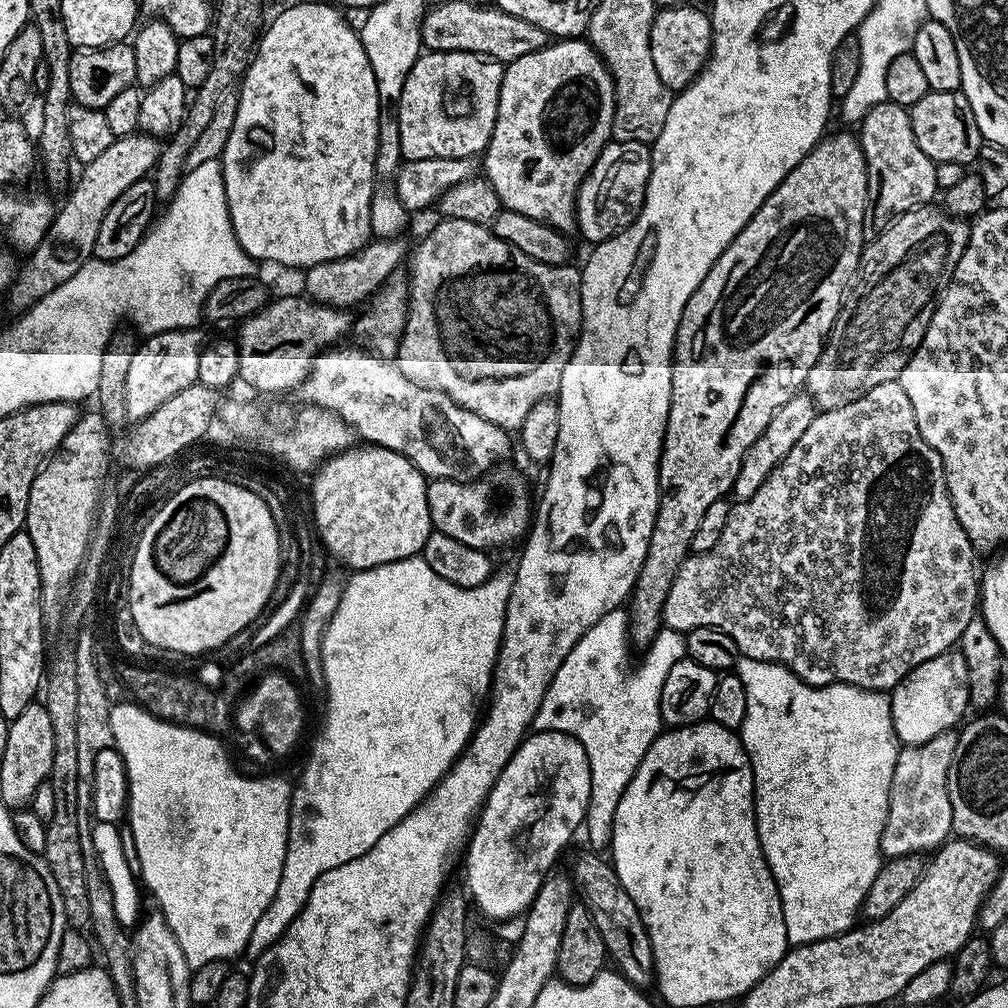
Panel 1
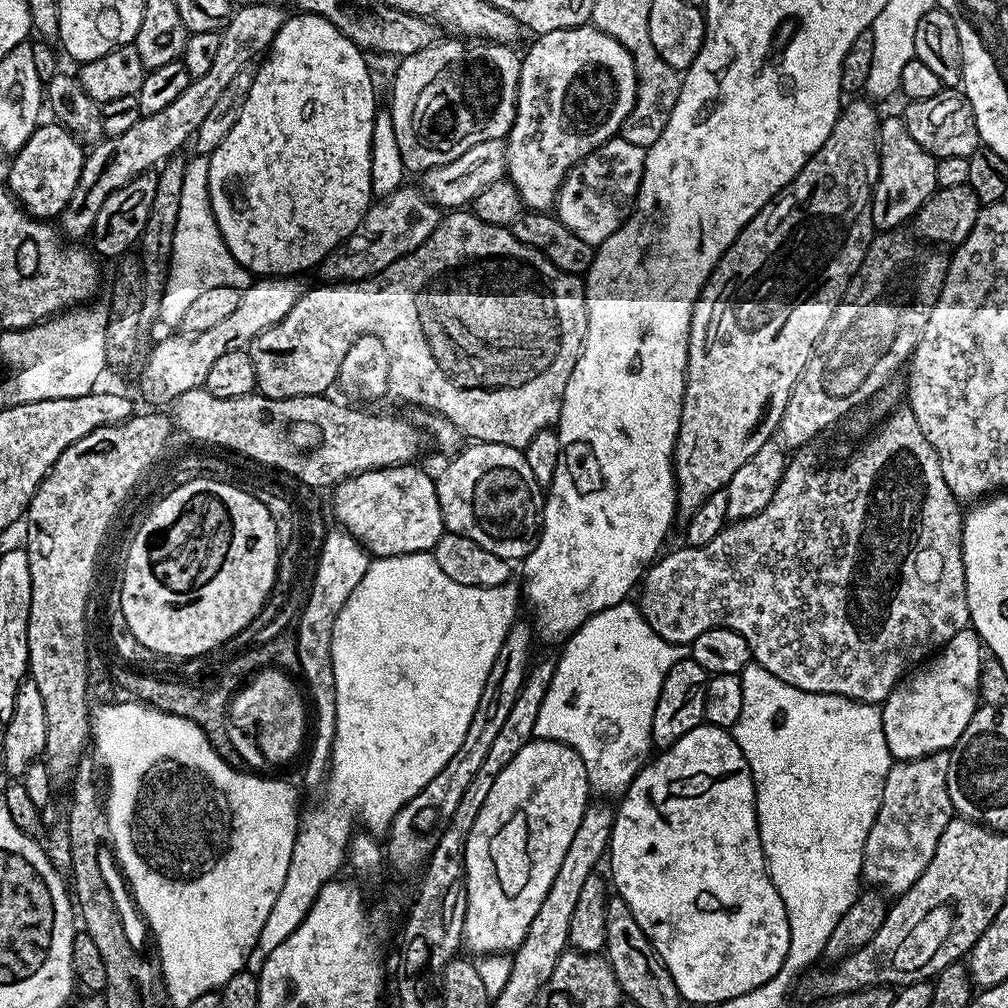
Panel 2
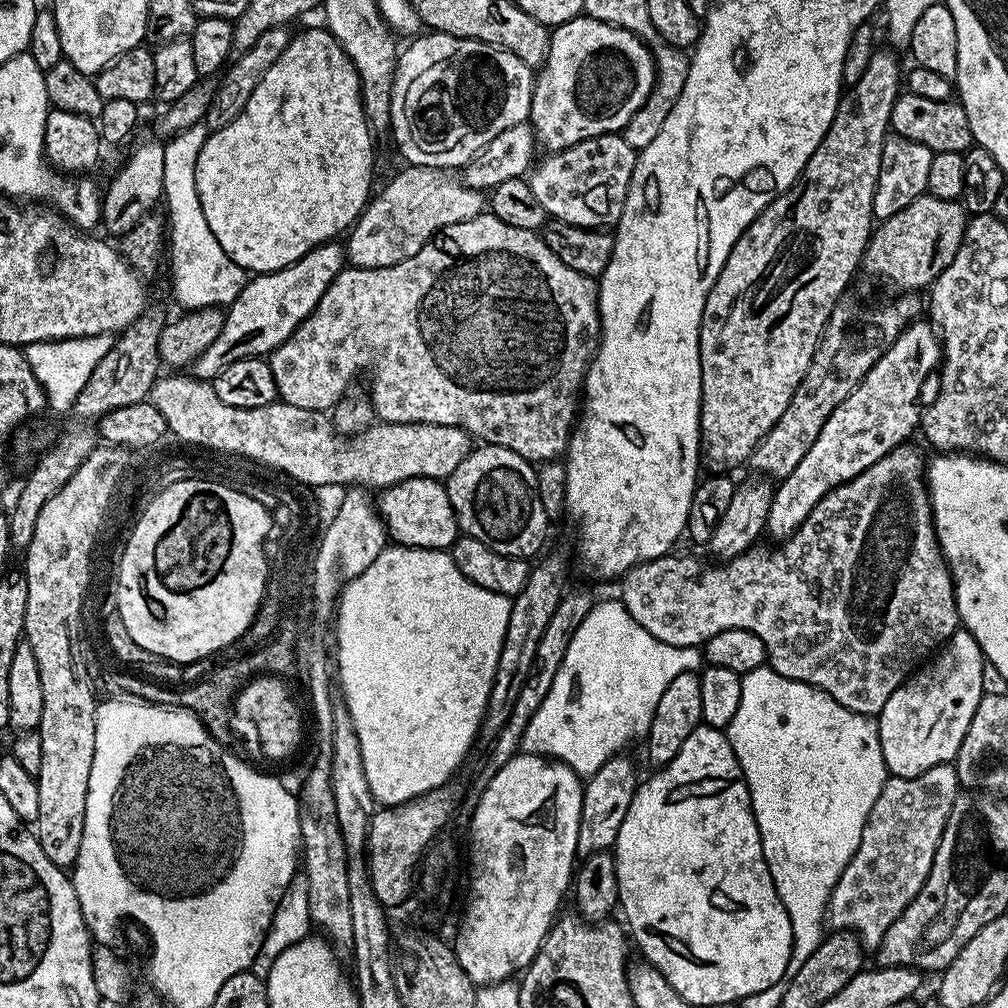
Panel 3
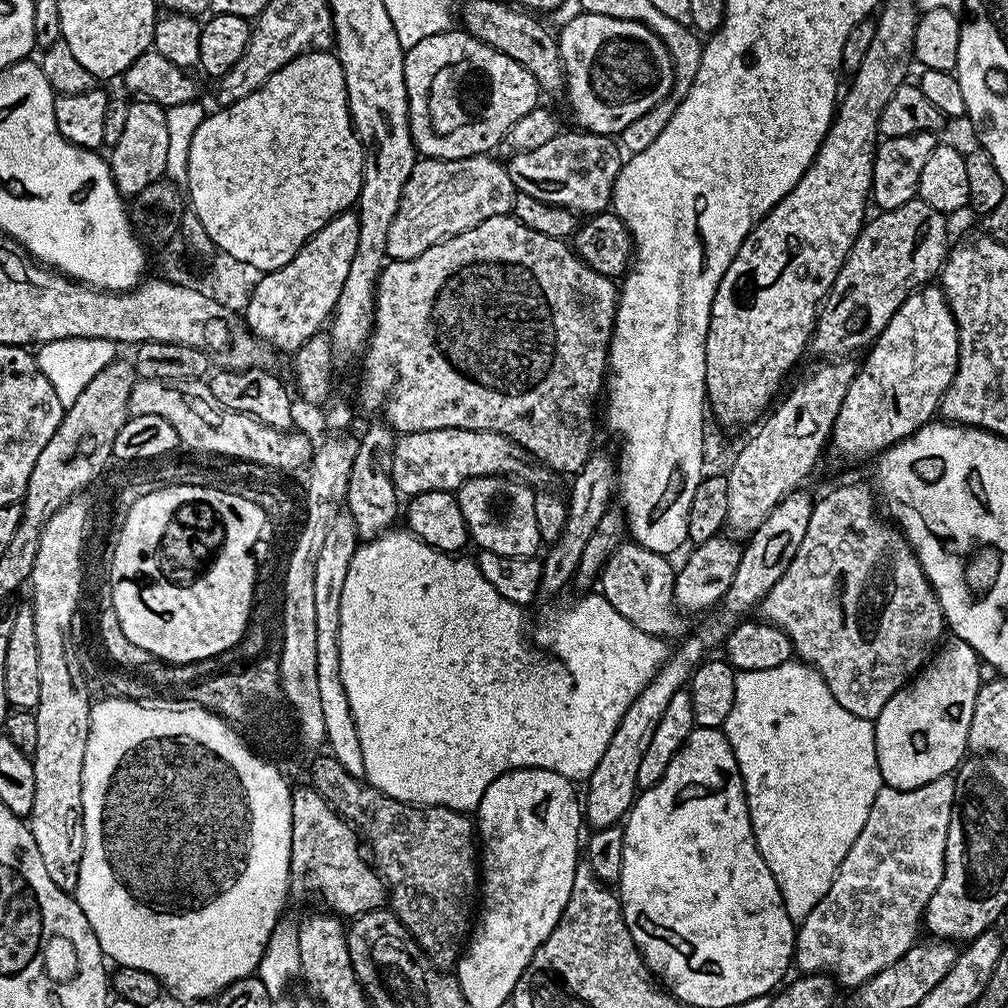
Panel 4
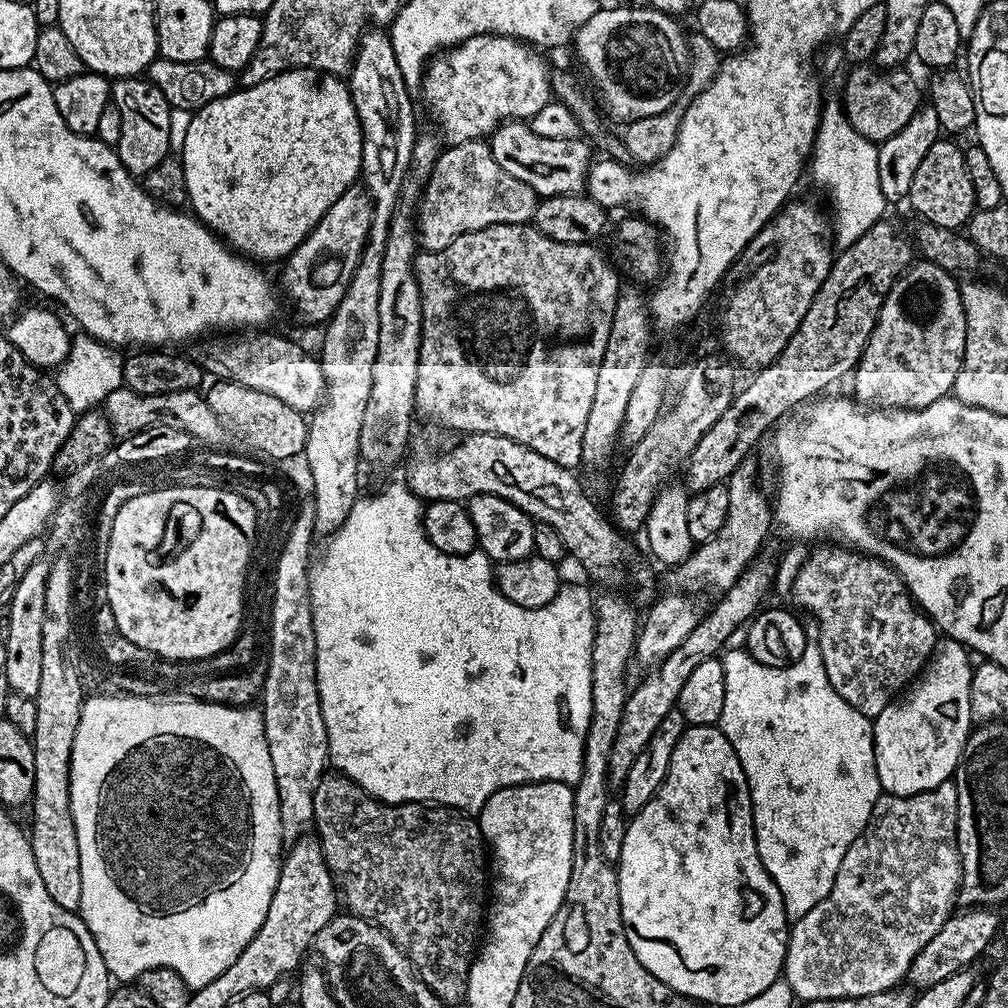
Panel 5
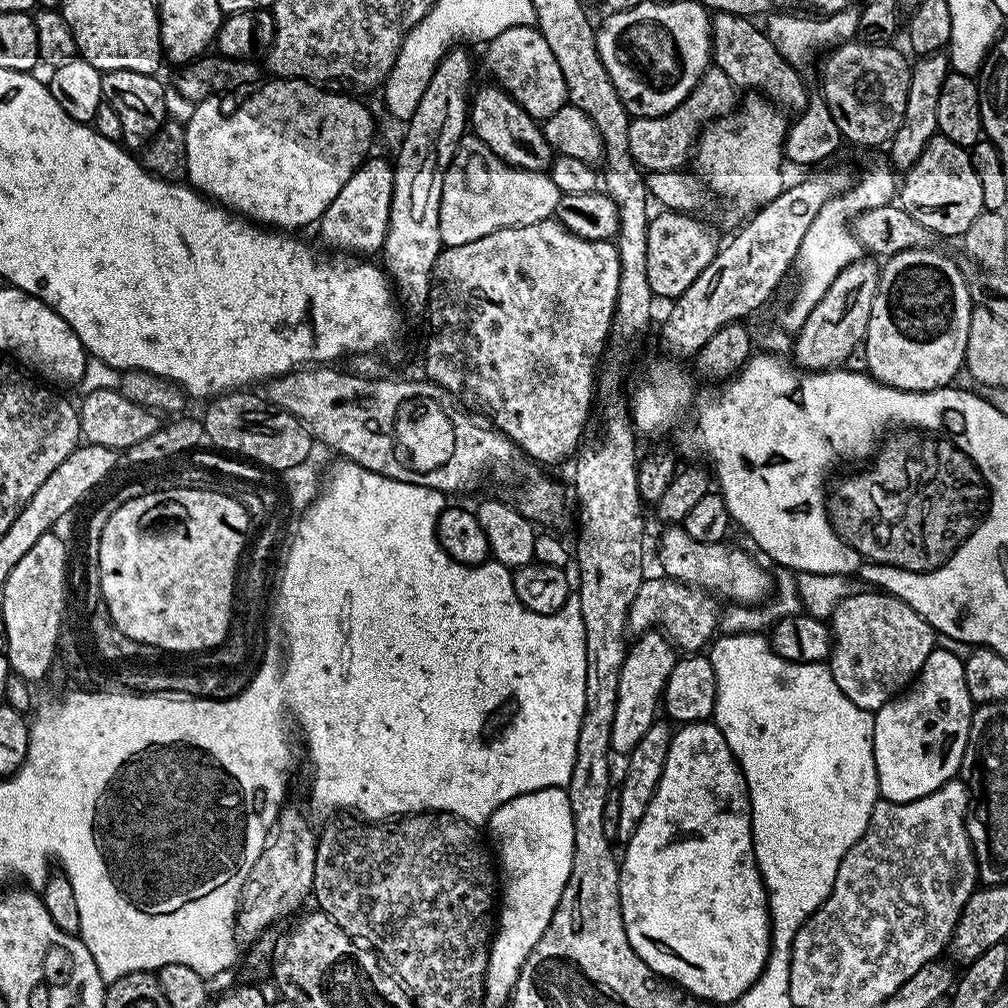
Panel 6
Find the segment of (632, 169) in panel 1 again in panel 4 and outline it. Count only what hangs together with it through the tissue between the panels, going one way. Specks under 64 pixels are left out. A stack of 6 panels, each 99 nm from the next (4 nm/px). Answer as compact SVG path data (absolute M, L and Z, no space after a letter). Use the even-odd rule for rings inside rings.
M568 130L561 131L560 135L550 138L550 142L546 142L546 146L538 146L538 150L530 150L529 152L517 152L511 158L512 161L507 161L506 167L512 184L516 187L517 193L525 192L530 194L530 198L542 198L542 202L550 202L551 204L557 204L558 206L566 206L577 214L595 214L598 212L609 211L612 202L612 191L614 190L614 182L618 178L620 173L620 165L622 163L622 148L619 143L613 137L610 136L599 136L593 132L585 132L583 130Z

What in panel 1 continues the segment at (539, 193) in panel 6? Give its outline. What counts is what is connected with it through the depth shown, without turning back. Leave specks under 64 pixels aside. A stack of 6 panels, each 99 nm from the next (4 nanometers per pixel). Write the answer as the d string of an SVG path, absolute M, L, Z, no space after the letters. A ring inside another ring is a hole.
M400 238L395 240L373 239L360 248L361 252L353 251L341 257L340 260L315 264L303 273L305 288L303 291L307 299L315 300L318 304L328 304L331 308L345 310L352 310L355 304L360 304L365 299L364 304L400 268L400 259L404 256L402 241L403 239Z

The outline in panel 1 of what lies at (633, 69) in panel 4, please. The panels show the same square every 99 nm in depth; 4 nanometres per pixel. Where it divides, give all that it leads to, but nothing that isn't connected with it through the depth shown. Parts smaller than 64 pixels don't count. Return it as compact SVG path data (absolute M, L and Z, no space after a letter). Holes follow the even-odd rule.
M560 38L555 42L549 42L542 50L534 50L534 54L525 54L523 58L518 58L507 64L502 78L502 90L498 98L498 118L494 122L494 134L482 153L482 175L485 180L490 182L490 186L494 186L501 205L504 208L514 210L518 214L526 214L526 218L541 220L544 224L549 224L550 227L556 228L562 233L575 233L577 231L576 193L579 192L580 184L584 181L588 171L600 157L600 151L605 144L612 140L612 119L615 109L616 95L614 94L612 76L608 73L603 58L596 53L596 49L588 43L587 39Z

